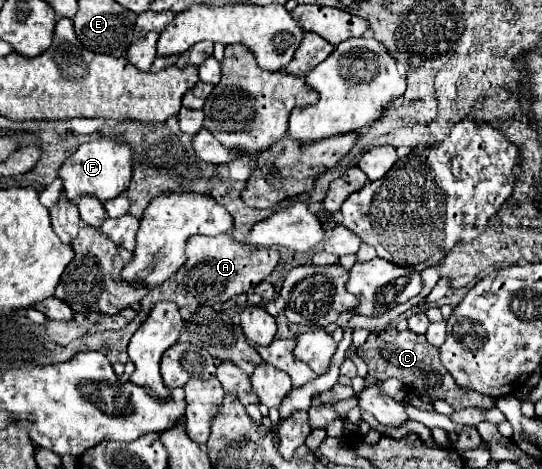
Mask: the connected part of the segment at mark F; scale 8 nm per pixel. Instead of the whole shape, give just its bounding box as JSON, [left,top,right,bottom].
[58,137,132,201]

